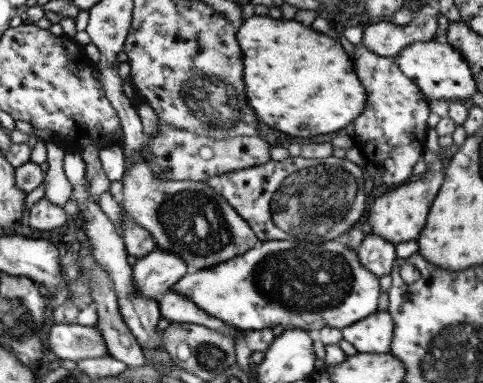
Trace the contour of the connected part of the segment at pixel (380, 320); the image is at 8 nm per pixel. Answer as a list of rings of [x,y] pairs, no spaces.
[[[377,310],[365,319],[344,327],[343,340],[351,343],[357,353],[390,353],[395,324],[388,311]]]

